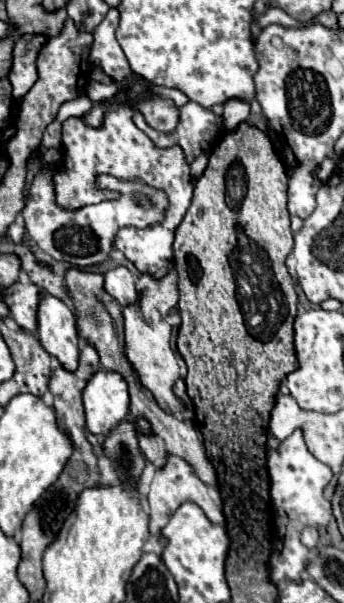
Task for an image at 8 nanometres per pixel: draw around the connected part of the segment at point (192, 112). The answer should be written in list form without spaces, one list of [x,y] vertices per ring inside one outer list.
[[[187,102],[185,106],[179,108],[179,124],[173,132],[165,134],[165,132],[155,132],[143,118],[141,112],[133,112],[133,122],[137,124],[137,128],[141,132],[145,132],[151,142],[157,146],[157,148],[171,148],[171,146],[179,146],[183,150],[183,156],[185,156],[185,162],[191,164],[197,156],[203,156],[203,154],[209,154],[213,150],[213,146],[219,142],[219,138],[223,136],[223,118],[221,116],[215,116],[211,110],[199,106],[197,102]]]

